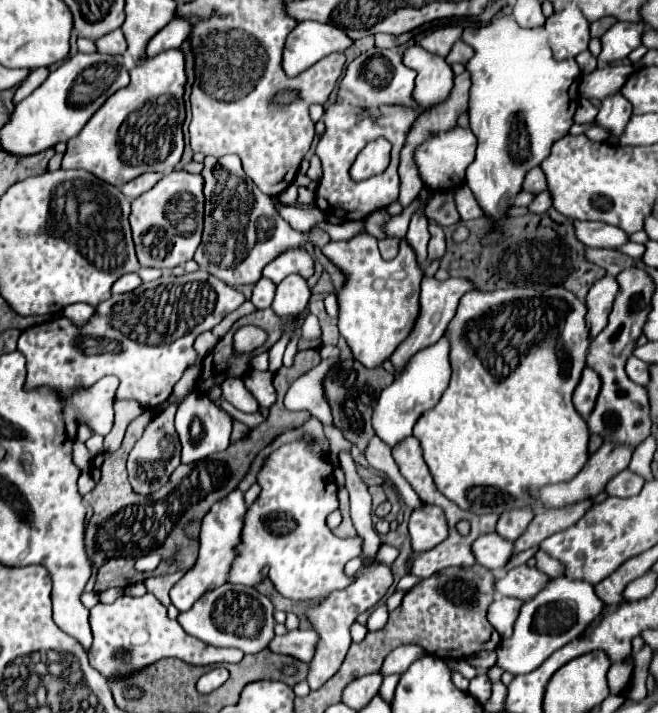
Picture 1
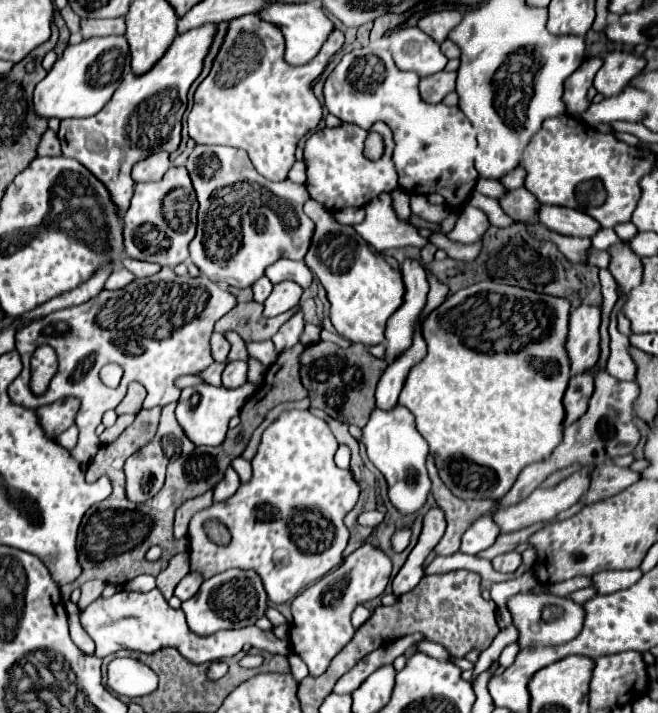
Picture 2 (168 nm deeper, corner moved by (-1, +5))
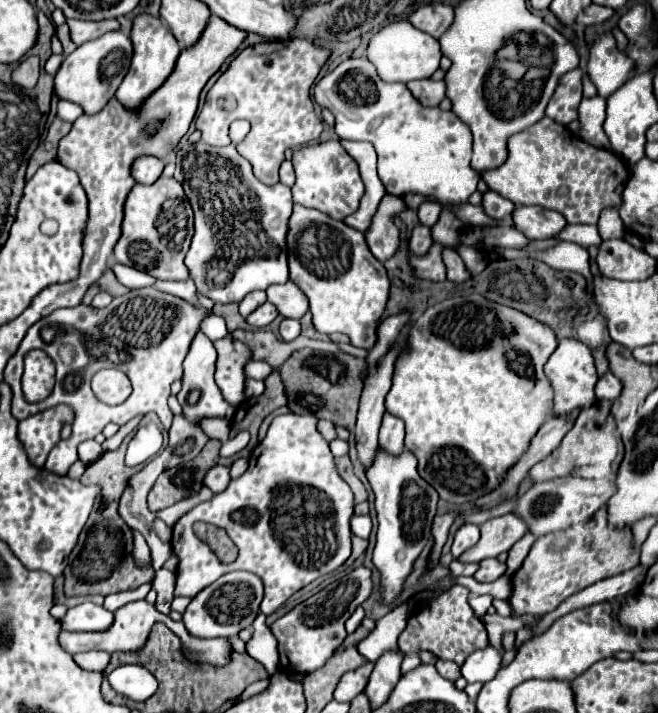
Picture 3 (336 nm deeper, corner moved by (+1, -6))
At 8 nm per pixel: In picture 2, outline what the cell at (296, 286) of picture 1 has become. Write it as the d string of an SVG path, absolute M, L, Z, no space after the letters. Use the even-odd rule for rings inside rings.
M282 281L274 285L270 297L264 301L264 317L276 317L298 305L302 297L302 287L292 281Z

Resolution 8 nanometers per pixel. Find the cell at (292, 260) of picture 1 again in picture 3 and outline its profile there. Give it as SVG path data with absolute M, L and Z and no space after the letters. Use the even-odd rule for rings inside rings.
M292 280L286 284L272 284L266 294L268 302L278 306L284 318L302 318L308 312L308 298Z

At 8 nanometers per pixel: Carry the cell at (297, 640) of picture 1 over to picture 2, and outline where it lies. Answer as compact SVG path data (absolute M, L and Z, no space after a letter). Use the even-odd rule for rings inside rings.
M152 589L148 593L118 591L110 599L96 599L92 605L88 605L82 611L80 625L90 635L90 639L94 639L98 657L106 657L120 649L154 653L156 649L162 649L162 647L176 647L190 663L208 663L208 661L220 661L220 659L232 657L240 653L244 645L252 645L252 647L278 653L278 655L290 655L290 645L286 639L282 641L272 631L260 631L254 625L244 629L218 631L214 635L200 637L190 631L184 611L172 609L158 589Z

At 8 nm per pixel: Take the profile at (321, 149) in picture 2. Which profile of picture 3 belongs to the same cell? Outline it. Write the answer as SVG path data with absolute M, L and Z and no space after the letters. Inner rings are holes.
M338 140L320 142L296 150L292 156L292 164L296 170L296 184L292 186L294 204L316 208L336 220L344 220L358 210L366 188L360 178L356 160L340 146Z

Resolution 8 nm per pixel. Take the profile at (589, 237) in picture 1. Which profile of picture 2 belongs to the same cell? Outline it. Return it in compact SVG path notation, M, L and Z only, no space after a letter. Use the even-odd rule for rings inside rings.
M540 205L536 215L544 227L548 227L550 231L556 231L560 235L590 237L600 229L600 225L592 217L580 213L578 209L556 207L556 205Z

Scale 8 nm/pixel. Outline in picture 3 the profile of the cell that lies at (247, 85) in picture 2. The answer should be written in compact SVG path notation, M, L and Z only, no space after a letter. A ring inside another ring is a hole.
M294 38L286 44L278 42L276 52L278 54L274 54L274 50L270 54L258 54L256 46L246 46L208 90L206 102L196 116L196 130L202 132L202 142L210 146L228 146L230 124L238 118L246 118L252 128L236 150L252 164L256 178L268 186L278 182L278 168L288 148L308 144L322 134L322 120L314 112L310 86L332 56L330 48L316 46L312 40L302 38Z

